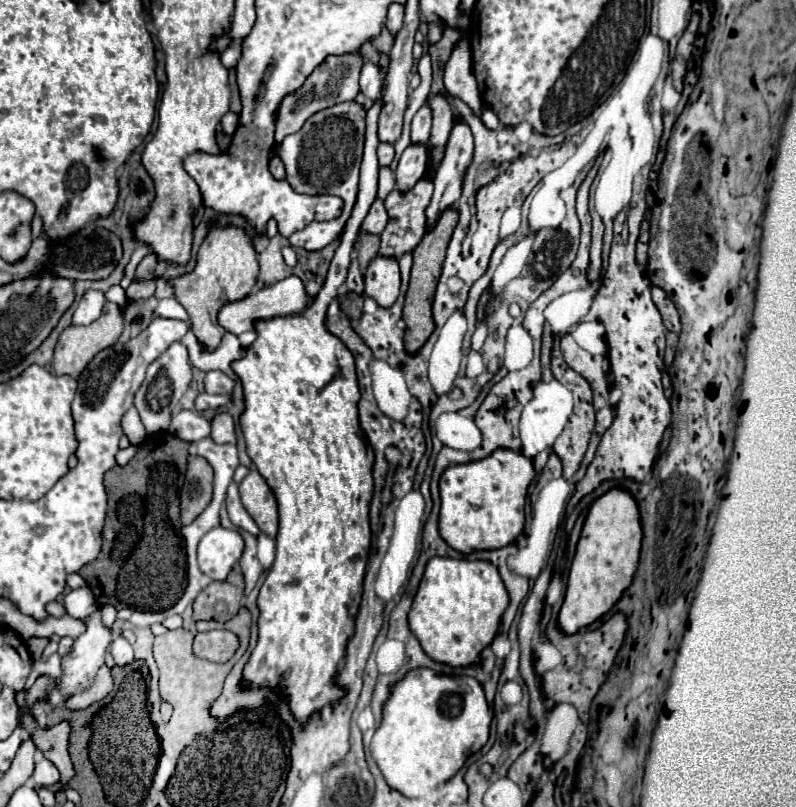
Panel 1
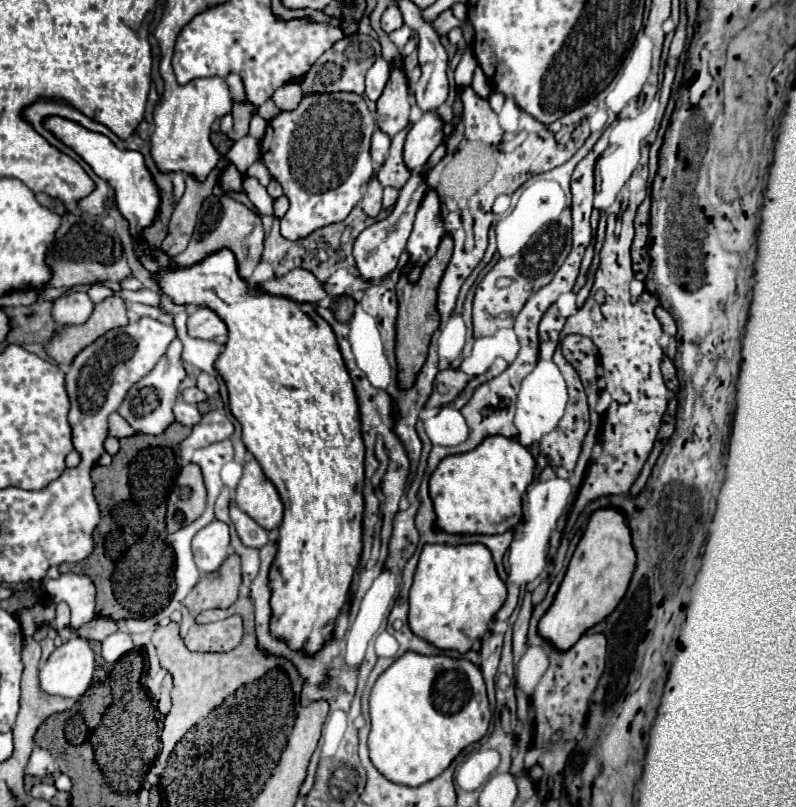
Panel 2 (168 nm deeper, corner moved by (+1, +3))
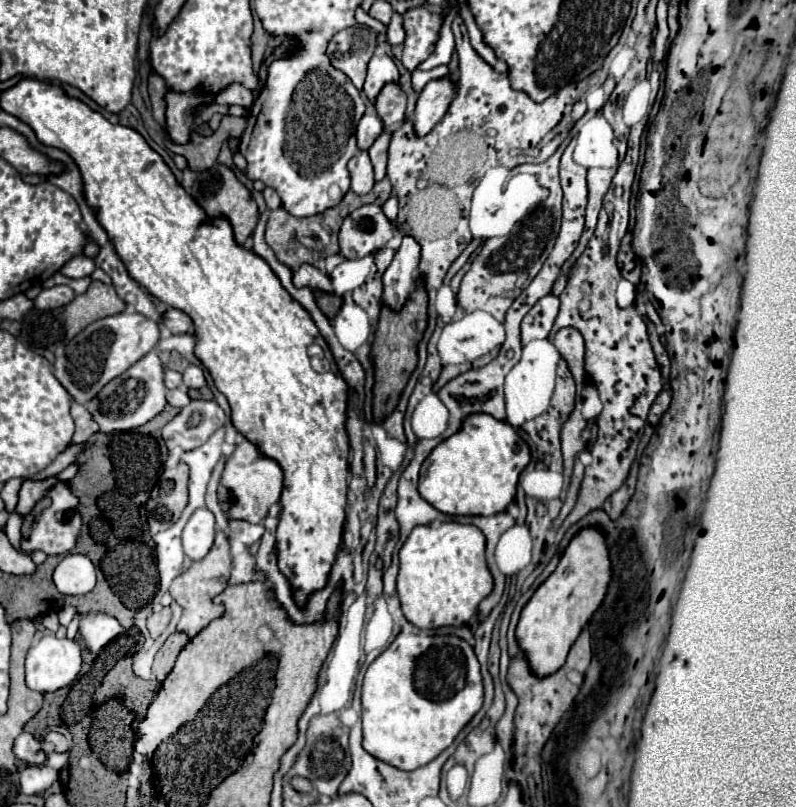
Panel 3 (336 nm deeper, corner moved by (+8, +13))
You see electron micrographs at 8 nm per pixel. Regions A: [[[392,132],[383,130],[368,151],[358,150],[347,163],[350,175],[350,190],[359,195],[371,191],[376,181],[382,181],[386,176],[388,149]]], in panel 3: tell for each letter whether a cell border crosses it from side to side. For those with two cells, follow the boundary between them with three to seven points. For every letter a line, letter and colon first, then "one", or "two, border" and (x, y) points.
A: two, border (368, 151), (368, 157), (373, 167), (373, 177), (376, 180)

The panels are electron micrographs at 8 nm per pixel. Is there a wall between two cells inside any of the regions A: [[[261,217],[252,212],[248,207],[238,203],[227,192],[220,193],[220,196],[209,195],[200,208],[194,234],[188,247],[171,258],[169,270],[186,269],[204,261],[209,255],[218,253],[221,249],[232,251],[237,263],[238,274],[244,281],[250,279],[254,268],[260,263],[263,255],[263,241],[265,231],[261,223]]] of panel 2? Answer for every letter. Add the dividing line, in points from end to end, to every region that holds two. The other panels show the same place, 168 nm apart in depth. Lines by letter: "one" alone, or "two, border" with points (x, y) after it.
A: one

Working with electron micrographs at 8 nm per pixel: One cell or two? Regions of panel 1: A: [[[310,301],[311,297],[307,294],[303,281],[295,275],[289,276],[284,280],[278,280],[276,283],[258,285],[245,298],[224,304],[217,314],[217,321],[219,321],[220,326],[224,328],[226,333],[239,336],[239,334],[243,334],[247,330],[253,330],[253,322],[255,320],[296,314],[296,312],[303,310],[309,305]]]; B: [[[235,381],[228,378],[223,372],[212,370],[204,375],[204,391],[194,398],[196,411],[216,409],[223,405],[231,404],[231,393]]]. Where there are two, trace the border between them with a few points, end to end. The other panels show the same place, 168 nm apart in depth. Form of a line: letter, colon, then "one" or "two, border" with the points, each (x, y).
A: one
B: two, border (204, 391), (217, 394), (230, 395)

